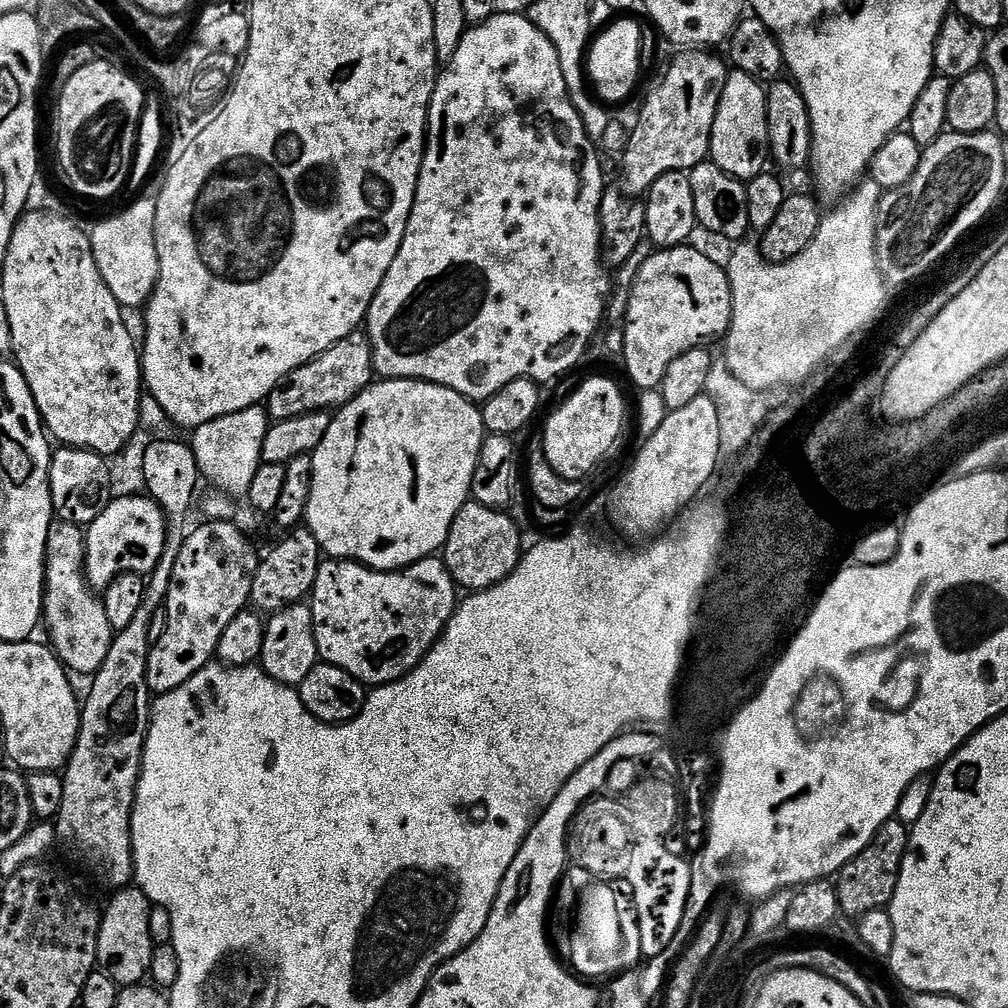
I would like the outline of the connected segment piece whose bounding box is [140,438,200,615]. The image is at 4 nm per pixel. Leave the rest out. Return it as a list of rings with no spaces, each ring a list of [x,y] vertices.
[[[160,438],[156,446],[152,446],[146,452],[144,472],[146,472],[145,493],[163,509],[165,519],[170,527],[167,542],[164,544],[163,557],[158,567],[150,574],[144,591],[143,604],[140,607],[143,611],[152,615],[167,601],[169,580],[173,574],[174,562],[177,560],[187,536],[185,531],[179,532],[176,528],[182,527],[186,522],[185,518],[192,502],[196,482],[200,480],[200,475],[191,447],[185,441],[182,443],[176,440],[167,440],[167,438]]]

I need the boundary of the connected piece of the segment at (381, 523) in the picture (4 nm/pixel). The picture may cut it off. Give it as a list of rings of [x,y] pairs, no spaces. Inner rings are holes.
[[[381,379],[363,388],[349,404],[344,405],[329,419],[328,428],[320,439],[312,457],[312,486],[308,493],[306,509],[307,531],[320,544],[325,557],[337,560],[350,560],[374,568],[378,572],[394,572],[397,568],[406,568],[420,560],[435,557],[448,540],[448,532],[456,515],[469,503],[472,495],[472,479],[480,461],[480,451],[486,439],[483,411],[473,401],[462,394],[450,390],[441,384],[431,384],[425,380],[389,380]]]

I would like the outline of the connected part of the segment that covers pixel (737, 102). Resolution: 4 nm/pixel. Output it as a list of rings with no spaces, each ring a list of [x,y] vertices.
[[[729,71],[726,78],[726,86],[722,90],[722,96],[718,102],[714,126],[710,134],[710,160],[717,164],[726,174],[745,182],[752,180],[760,172],[765,171],[770,160],[768,146],[768,93],[765,85],[745,72]]]

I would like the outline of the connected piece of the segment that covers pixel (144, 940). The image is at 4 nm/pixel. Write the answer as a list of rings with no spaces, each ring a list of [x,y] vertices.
[[[135,886],[119,889],[103,909],[96,939],[96,962],[116,986],[141,983],[152,971],[152,908],[148,896]]]

